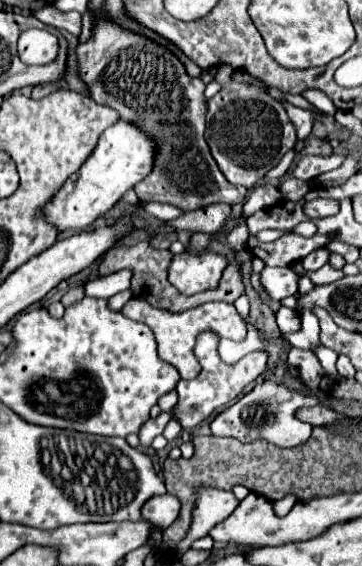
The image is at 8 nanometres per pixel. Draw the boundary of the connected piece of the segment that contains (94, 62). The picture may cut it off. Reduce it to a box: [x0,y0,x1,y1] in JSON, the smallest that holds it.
[77,16,247,212]

